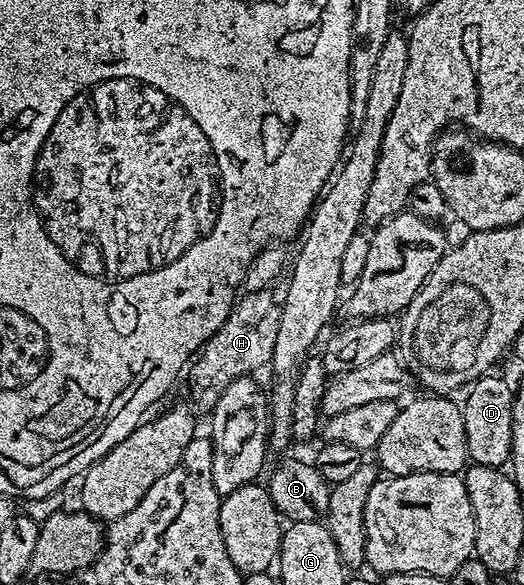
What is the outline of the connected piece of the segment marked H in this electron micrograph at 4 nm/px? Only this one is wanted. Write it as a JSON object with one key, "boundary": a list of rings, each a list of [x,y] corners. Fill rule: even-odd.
{"boundary":[[[273,285],[260,292],[248,291],[237,298],[226,321],[208,338],[202,350],[191,360],[188,379],[192,382],[191,402],[197,408],[211,412],[220,402],[222,393],[234,381],[251,376],[259,367],[267,368],[272,361],[274,341],[278,341],[278,325],[286,305],[288,288]]]}

